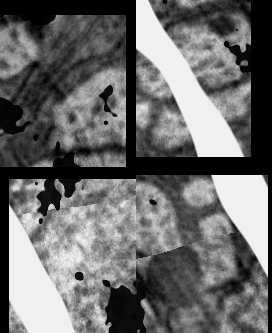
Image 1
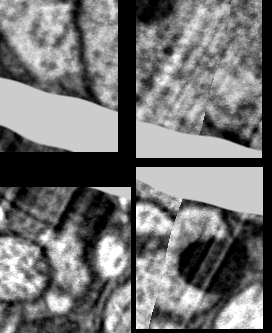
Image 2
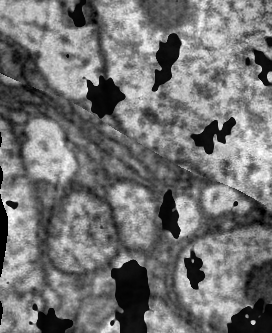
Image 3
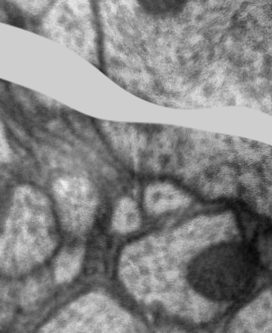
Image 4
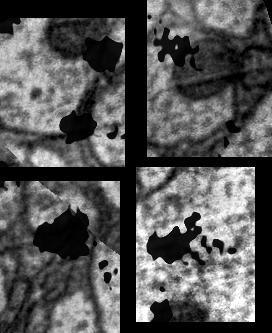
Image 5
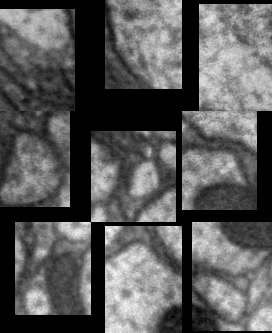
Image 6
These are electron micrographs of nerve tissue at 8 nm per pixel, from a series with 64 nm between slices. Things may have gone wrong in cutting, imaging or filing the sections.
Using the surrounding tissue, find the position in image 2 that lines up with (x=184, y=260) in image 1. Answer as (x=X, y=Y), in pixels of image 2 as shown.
(x=198, y=256)

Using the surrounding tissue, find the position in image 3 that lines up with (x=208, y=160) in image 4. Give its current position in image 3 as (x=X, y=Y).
(x=221, y=153)

